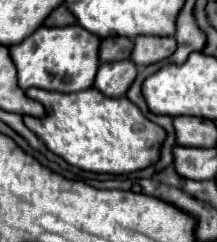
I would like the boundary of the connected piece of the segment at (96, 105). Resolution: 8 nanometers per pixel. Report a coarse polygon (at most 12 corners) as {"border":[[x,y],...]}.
{"border":[[28,88],[24,116],[80,170],[156,164],[166,130],[126,96]]}

